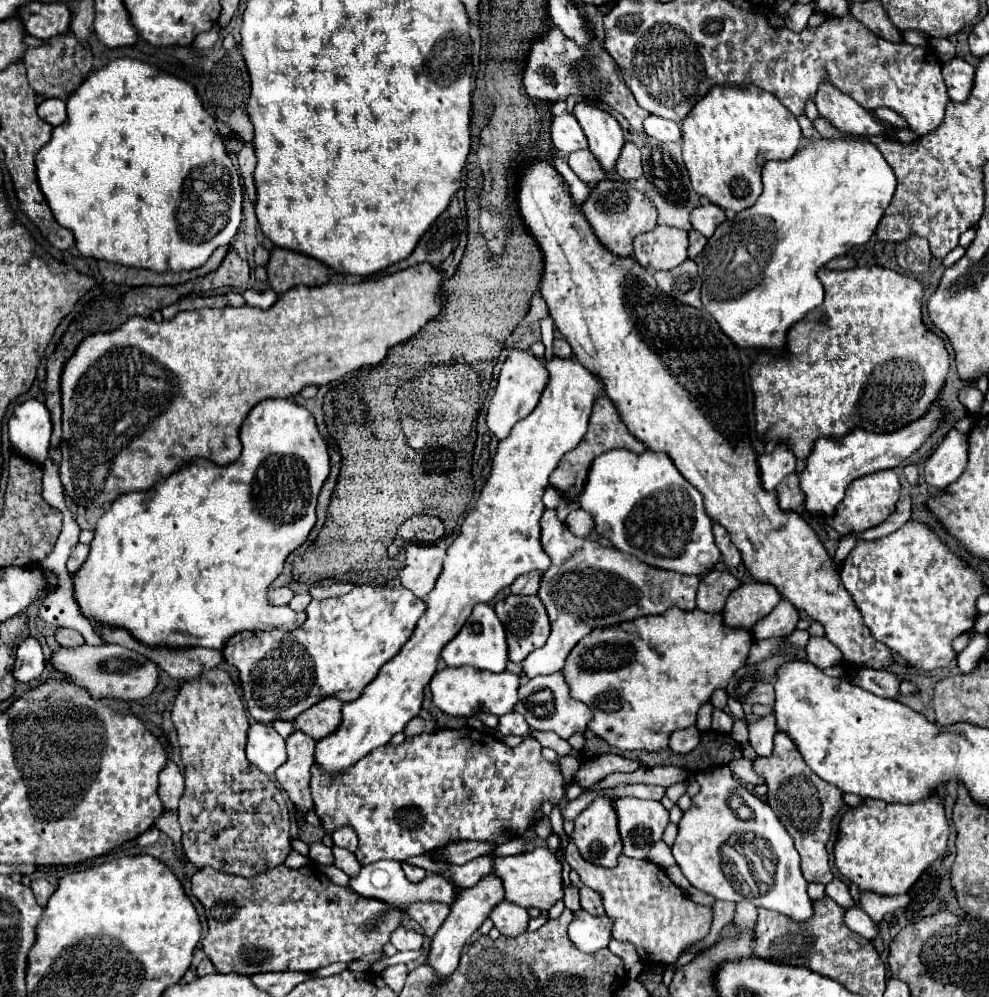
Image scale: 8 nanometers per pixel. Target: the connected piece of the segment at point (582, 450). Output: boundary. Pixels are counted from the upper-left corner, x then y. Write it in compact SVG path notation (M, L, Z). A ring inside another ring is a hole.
M599 396L593 404L593 410L591 410L591 418L589 418L589 428L587 428L587 434L583 436L581 444L577 444L577 448L573 448L571 452L567 452L563 458L561 458L561 464L557 464L553 476L549 476L549 484L559 490L559 494L567 500L575 500L581 492L583 492L583 486L585 486L585 480L587 480L587 472L589 472L589 466L591 462L607 452L607 450L613 450L613 448L625 448L625 450L631 450L631 452L645 452L647 446L643 442L639 442L633 434L629 434L629 430L625 428L625 424L621 422L621 418L617 416L617 410L613 408L613 402L605 396Z

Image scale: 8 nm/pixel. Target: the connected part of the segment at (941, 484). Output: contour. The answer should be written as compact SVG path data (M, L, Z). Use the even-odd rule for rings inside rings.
M951 428L939 448L925 462L927 484L937 490L945 490L949 484L953 484L965 470L967 446L967 434L961 434Z

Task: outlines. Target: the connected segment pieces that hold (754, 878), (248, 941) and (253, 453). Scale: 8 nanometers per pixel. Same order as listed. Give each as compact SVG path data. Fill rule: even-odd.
M725 764L717 768L709 768L707 772L695 772L695 780L699 782L701 792L693 798L691 808L683 814L679 822L679 836L673 844L675 862L679 864L683 876L691 882L691 886L711 894L715 900L743 902L747 898L755 906L787 914L797 922L809 920L809 916L813 916L813 900L807 894L807 880L801 876L799 870L799 854L793 846L789 832L785 832L783 824L779 822L771 806L759 800L757 796L753 796L747 788L743 788L733 778L729 766ZM739 806L747 806L747 818L741 818L737 814Z
M281 866L273 868L273 872L263 872L257 880L201 868L191 878L191 892L207 910L209 932L203 940L207 958L215 964L217 972L239 972L247 976L281 970L317 970L331 962L353 962L367 954L381 952L383 944L389 942L389 932L401 924L405 914L417 920L423 926L425 936L431 940L451 908L449 904L409 904L409 908L389 908L389 904L381 904L381 900L365 900L363 896L357 896L349 886L333 884L315 866L303 866L297 870Z
M263 400L259 402L245 418L243 426L241 426L241 444L243 444L243 452L239 456L237 462L229 464L229 466L217 466L211 464L207 460L197 460L191 462L187 468L181 468L177 472L173 472L173 476L167 476L165 480L159 480L153 488L145 490L145 492L131 492L131 494L121 494L111 508L99 518L97 522L97 530L95 530L95 538L91 542L91 552L87 556L87 560L83 562L83 566L71 574L73 580L73 596L75 602L81 610L81 614L95 624L103 624L103 626L111 626L111 628L123 628L127 630L137 642L147 644L151 648L155 646L169 646L169 648L195 648L195 646L203 646L203 648L217 648L221 650L225 646L225 642L235 636L241 630L283 630L283 632L293 632L297 626L301 626L307 618L305 612L293 612L289 606L269 606L267 602L267 588L271 586L271 582L281 574L283 570L283 562L285 558L299 548L313 524L315 524L315 504L317 504L317 496L319 490L323 486L323 482L329 476L329 454L327 454L327 446L325 440L319 434L319 428L315 424L315 418L311 416L309 410L305 410L303 406L297 406L291 400Z

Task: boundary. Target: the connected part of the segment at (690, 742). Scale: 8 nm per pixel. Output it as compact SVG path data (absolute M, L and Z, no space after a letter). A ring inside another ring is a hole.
M697 726L681 728L681 730L673 732L671 738L669 738L669 748L673 748L673 752L677 752L677 754L687 754L687 752L695 750L697 744L699 744L699 730L697 730Z

